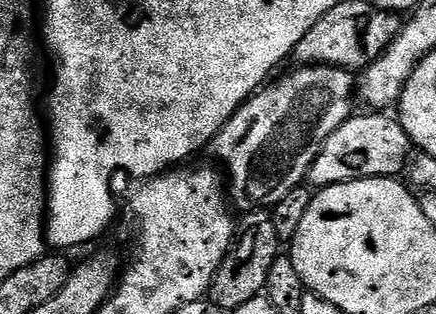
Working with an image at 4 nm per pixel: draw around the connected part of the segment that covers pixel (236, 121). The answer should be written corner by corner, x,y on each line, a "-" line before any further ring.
305,65
295,67
292,73
285,74
280,81
274,81
250,97
224,123
223,130
215,136
213,142
215,157
220,161
218,164
225,170
229,182
230,204
236,210
270,210
281,203
281,199
285,199
289,191
304,184
307,172
313,167
313,159
317,159
321,147
325,147
325,139
329,139
329,135
333,135
333,131
337,131
337,127
341,127
341,123
345,123
353,115
354,109
351,108
355,101
357,105
357,77
350,69
336,65

